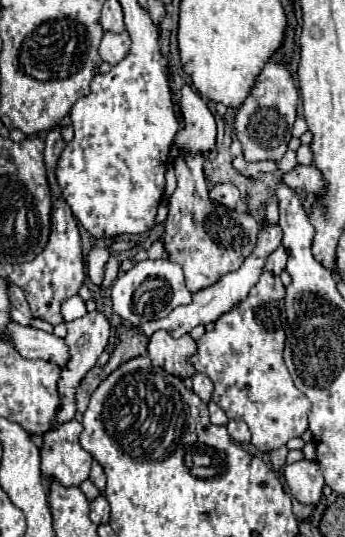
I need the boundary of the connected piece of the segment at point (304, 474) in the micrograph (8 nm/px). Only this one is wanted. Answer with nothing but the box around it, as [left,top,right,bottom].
[284,460,324,504]

